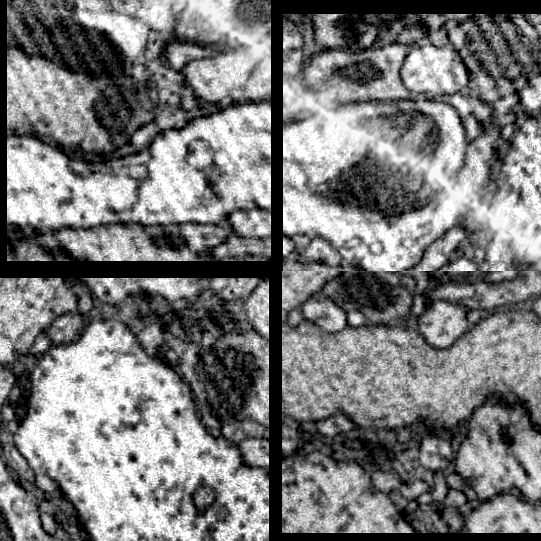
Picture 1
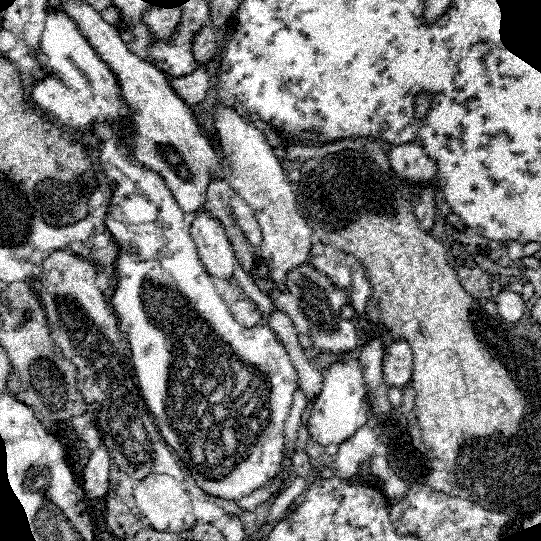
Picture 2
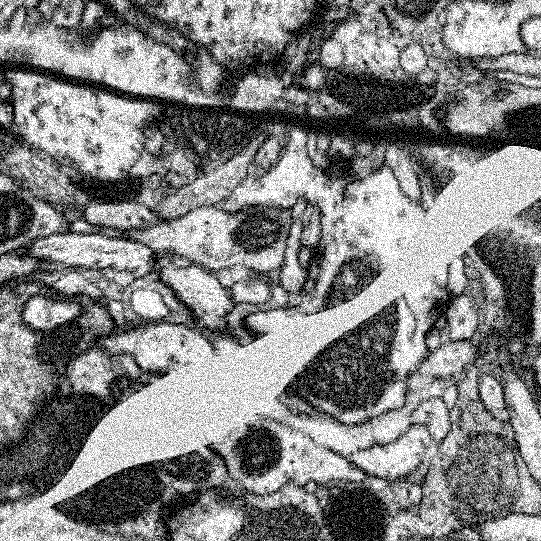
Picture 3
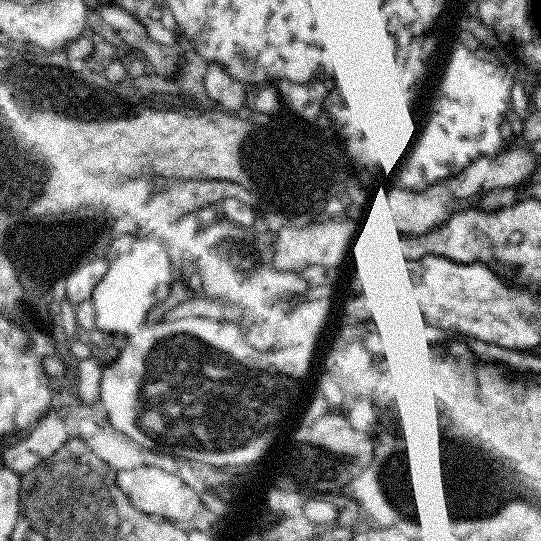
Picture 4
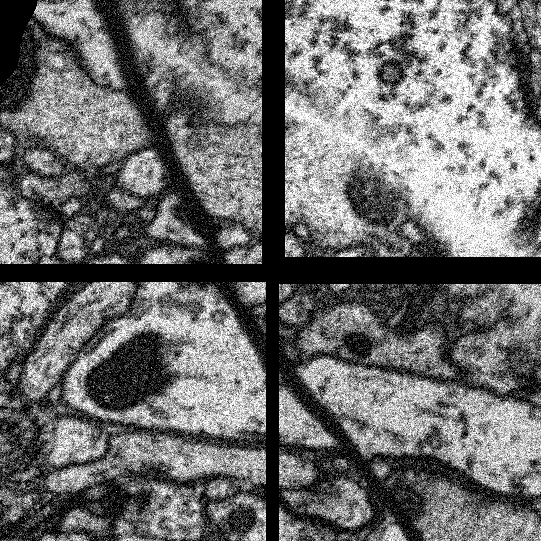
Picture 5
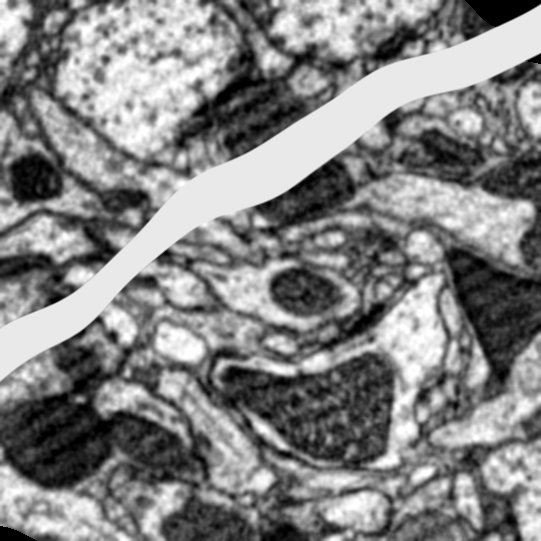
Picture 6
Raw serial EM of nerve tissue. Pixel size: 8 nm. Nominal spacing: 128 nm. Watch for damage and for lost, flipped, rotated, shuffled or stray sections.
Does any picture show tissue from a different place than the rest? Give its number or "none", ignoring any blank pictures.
none

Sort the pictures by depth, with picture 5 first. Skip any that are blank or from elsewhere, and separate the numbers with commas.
5, 1, 2, 4, 6, 3

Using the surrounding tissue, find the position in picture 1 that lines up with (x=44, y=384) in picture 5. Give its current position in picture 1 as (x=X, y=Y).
(x=485, y=115)

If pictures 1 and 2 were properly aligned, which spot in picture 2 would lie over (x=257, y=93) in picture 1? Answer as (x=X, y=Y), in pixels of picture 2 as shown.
(x=105, y=329)

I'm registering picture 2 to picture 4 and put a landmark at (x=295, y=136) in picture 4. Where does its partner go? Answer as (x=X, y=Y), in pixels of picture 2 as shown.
(x=384, y=177)

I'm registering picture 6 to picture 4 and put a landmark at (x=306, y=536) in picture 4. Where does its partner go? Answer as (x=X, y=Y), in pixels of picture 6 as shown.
(x=149, y=529)

